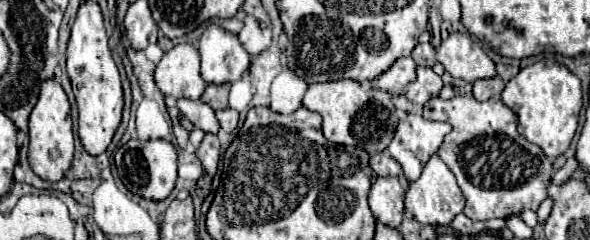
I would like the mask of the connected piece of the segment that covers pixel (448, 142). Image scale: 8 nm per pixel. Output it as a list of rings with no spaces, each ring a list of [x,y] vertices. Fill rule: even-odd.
[[[456,95],[450,101],[432,97],[424,105],[424,119],[446,121],[452,125],[450,135],[438,149],[438,157],[456,175],[458,185],[466,197],[464,215],[476,221],[494,217],[512,217],[524,209],[538,209],[548,197],[548,183],[552,179],[552,161],[538,145],[528,143],[518,133],[516,113],[498,97],[484,103],[472,95]]]

